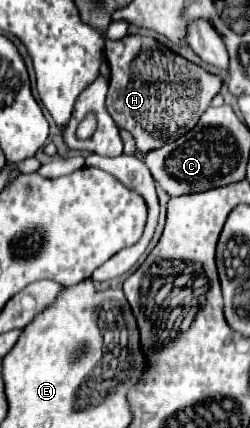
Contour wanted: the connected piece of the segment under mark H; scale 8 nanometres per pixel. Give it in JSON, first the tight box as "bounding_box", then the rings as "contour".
{"bounding_box":[104,35,224,153],"contour":[[[104,35],[104,53],[110,67],[106,111],[118,129],[132,133],[142,153],[158,149],[188,133],[224,83],[220,75],[212,75],[200,65],[186,61],[150,35],[126,35],[118,41],[110,41]]]}

